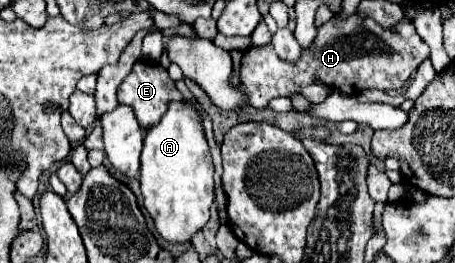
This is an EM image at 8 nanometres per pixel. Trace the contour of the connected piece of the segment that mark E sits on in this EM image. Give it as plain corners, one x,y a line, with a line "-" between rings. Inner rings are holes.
136,61
134,63
132,73
120,83
120,89
118,89
118,103
120,105
128,105
128,107
134,109
138,125
144,131
148,131
150,127
158,125
162,115
166,113
166,107
172,101
182,101
182,95
176,89
174,81
168,77
168,73
162,67
152,65
152,63
144,63
144,61

